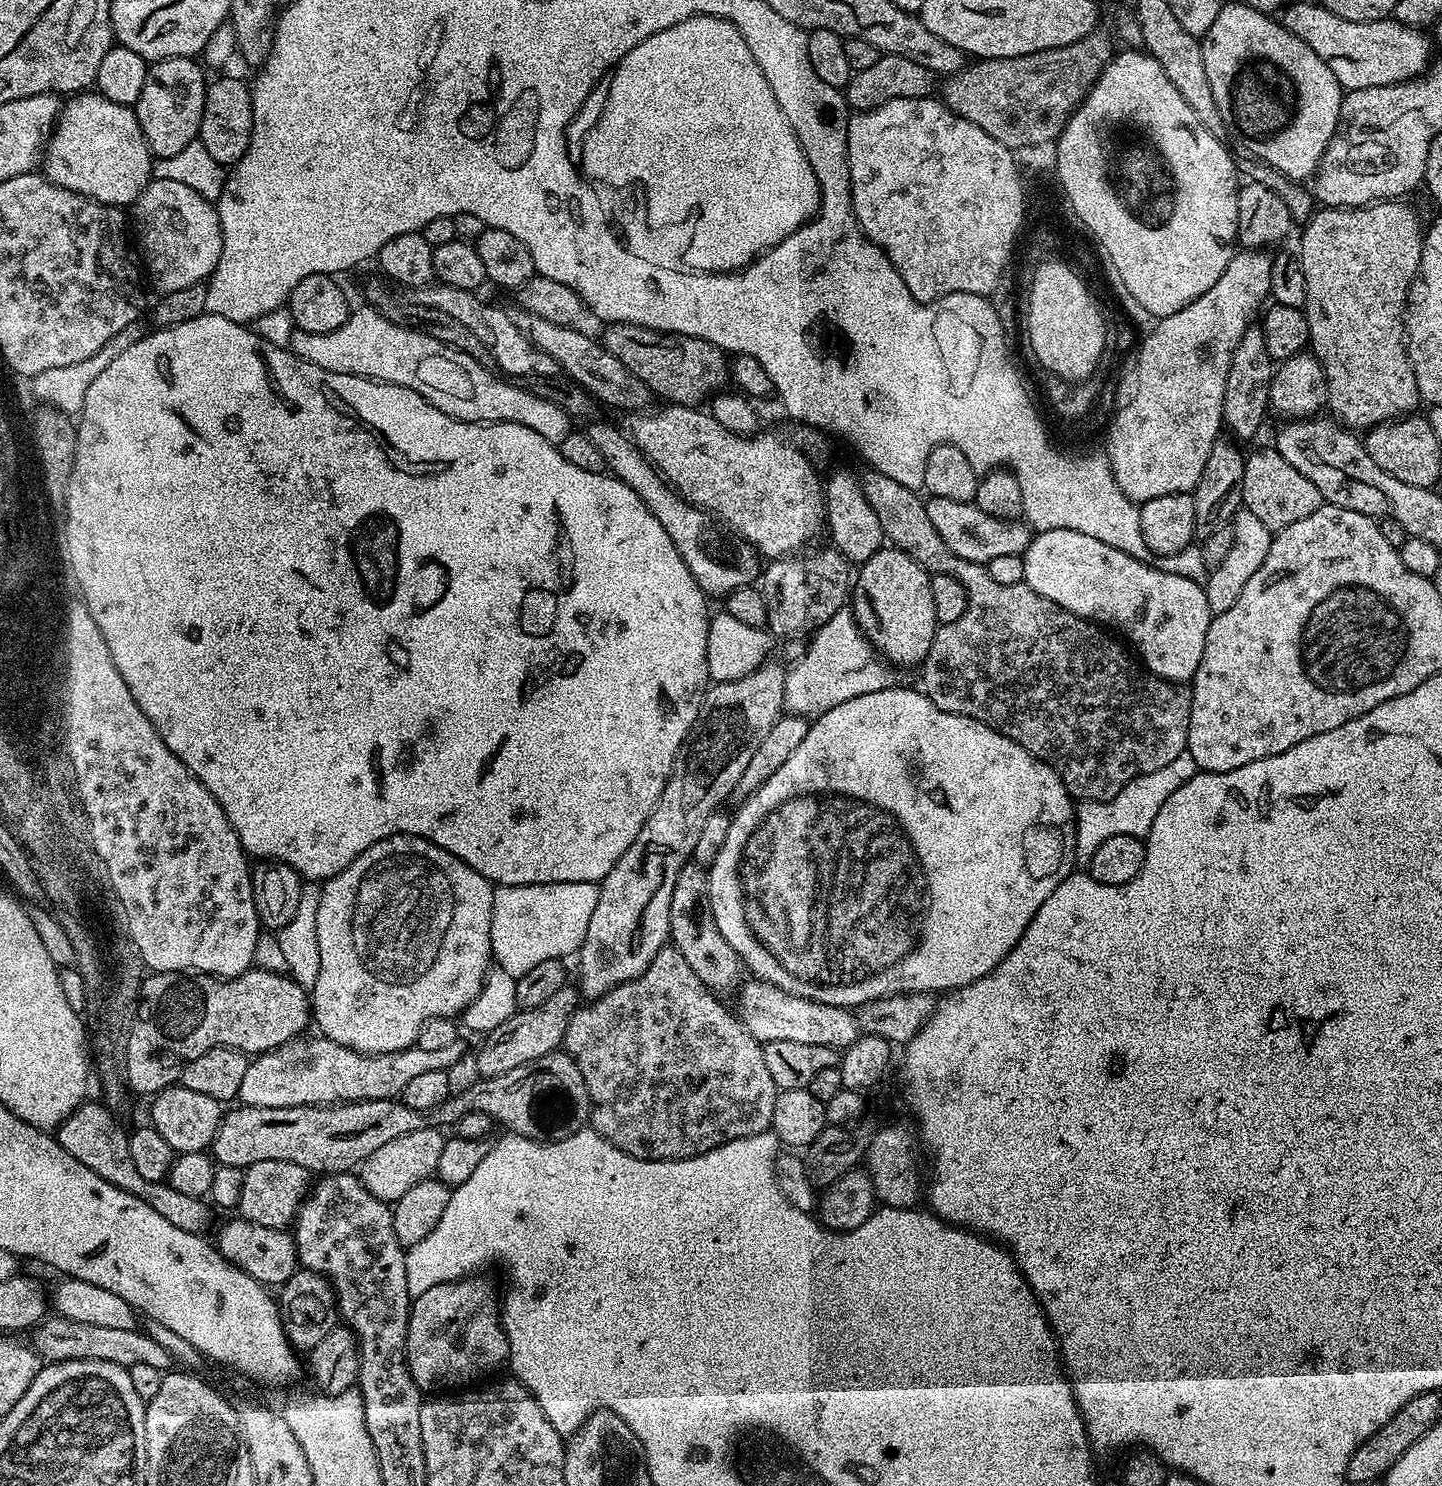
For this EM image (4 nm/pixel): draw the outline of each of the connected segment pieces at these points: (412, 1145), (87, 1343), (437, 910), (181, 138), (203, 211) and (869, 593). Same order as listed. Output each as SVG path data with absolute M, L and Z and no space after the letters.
M426 1127L394 1138L364 1159L359 1165L358 1177L370 1194L385 1202L395 1202L410 1190L410 1186L429 1179L435 1173L445 1139L445 1133L439 1127Z
M63 1318L55 1319L45 1319L34 1332L36 1335L34 1347L45 1361L106 1360L111 1364L120 1364L126 1369L139 1364L154 1366L161 1370L169 1367L167 1364L170 1364L170 1357L167 1350L158 1346L158 1342L154 1342L154 1338L150 1338L142 1330L136 1328L114 1330L113 1327L87 1325L86 1322Z
M397 834L374 842L346 870L323 881L318 902L318 982L310 990L310 1016L321 1028L327 1039L338 1042L355 1052L366 1052L370 1056L400 1052L415 1045L422 1022L439 1016L459 1017L465 1006L478 995L484 985L484 975L488 973L492 960L490 946L490 910L492 909L492 881L487 880L478 870L466 866L454 854L442 850L438 845L421 836Z
M175 56L149 63L146 86L142 86L142 94L138 94L134 107L138 126L142 126L142 134L153 157L170 158L199 137L206 87L204 74L205 69L191 56Z
M151 179L148 182L148 185L145 186L145 188L142 190L142 194L139 196L138 199L136 199L135 205L134 205L134 211L136 211L136 220L140 224L144 224L140 228L140 248L142 251L144 251L144 264L143 267L146 269L148 267L148 272L150 275L152 275L152 280L154 283L157 284L158 287L161 289L159 290L161 293L167 294L170 292L180 292L184 288L189 288L190 286L194 286L195 284L207 281L208 277L211 276L212 271L216 269L218 266L218 258L222 258L222 226L220 225L220 213L218 211L217 205L213 203L211 200L207 200L206 198L202 197L200 194L195 193L194 190L190 189L189 186L184 186L181 182L174 182L174 181L168 181L168 180L158 180L158 179Z
M885 546L876 551L866 563L859 565L857 572L860 573L857 576L855 573L854 587L850 592L850 611L856 617L856 625L864 631L876 651L893 665L923 665L926 654L936 637L938 627L934 594L931 593L932 576L930 573L910 553L891 546Z

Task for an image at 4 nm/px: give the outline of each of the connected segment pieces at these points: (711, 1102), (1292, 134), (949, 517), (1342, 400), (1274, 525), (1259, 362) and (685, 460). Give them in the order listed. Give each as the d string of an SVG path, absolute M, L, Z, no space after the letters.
M665 946L654 954L650 966L638 978L628 980L617 988L611 988L600 996L589 999L585 1006L577 1007L576 1011L568 1017L568 1025L564 1031L563 1047L578 1066L582 1078L586 1082L588 1091L588 1103L590 1105L590 1127L602 1138L606 1138L618 1150L630 1154L634 1158L643 1160L681 1160L696 1156L700 1152L709 1152L711 1148L722 1146L731 1140L746 1138L750 1134L767 1132L772 1126L774 1114L774 1098L777 1094L777 1086L774 1078L770 1078L770 1069L766 1066L764 1057L764 1044L755 1040L744 1025L735 1015L728 1013L723 1000L712 989L706 987L690 970L690 962L682 958L682 954L676 948Z
M1239 2L1225 3L1224 9L1218 14L1218 18L1214 18L1214 26L1210 26L1210 30L1206 30L1206 34L1202 37L1201 52L1210 88L1214 94L1214 101L1217 103L1218 113L1220 113L1227 131L1232 136L1233 134L1236 135L1237 142L1245 148L1243 151L1249 157L1269 163L1274 170L1281 171L1284 176L1287 176L1293 182L1311 181L1316 175L1322 154L1328 148L1328 143L1332 141L1333 134L1340 126L1342 89L1338 78L1334 78L1334 74L1330 74L1330 66L1326 66L1326 62L1322 62L1322 58L1318 58L1318 54L1314 54L1314 50L1310 50L1310 46L1306 46L1306 42L1302 42L1302 38L1298 38L1293 32L1286 30L1279 19L1273 18L1267 12L1254 10L1250 6L1242 6Z
M931 497L926 503L926 514L934 530L942 537L942 542L950 546L950 550L958 558L974 562L977 566L987 566L1001 554L1023 554L1028 549L1030 529L1027 523L1019 519L999 520L986 510L982 510L975 502L958 502L954 498Z
M1403 199L1382 200L1375 204L1367 204L1365 208L1326 208L1313 211L1312 217L1303 225L1304 233L1300 236L1300 252L1298 259L1302 266L1302 274L1306 278L1306 302L1303 314L1308 319L1308 343L1311 355L1324 367L1324 377L1328 387L1327 407L1332 407L1331 415L1349 430L1367 430L1378 424L1386 424L1401 419L1417 411L1416 404L1421 403L1418 386L1414 382L1414 370L1408 357L1408 345L1404 334L1404 318L1408 303L1408 291L1420 270L1420 259L1424 249L1425 229L1420 228L1420 220L1410 205Z
M1275 447L1260 448L1257 452L1248 452L1244 458L1242 474L1242 504L1250 510L1250 514L1262 522L1273 534L1281 532L1286 526L1294 526L1309 514L1314 514L1321 504L1325 503L1318 486L1310 482L1310 478L1298 474L1286 458L1277 452Z
M1250 326L1246 334L1242 334L1242 342L1238 342L1238 350L1234 350L1234 358L1230 362L1230 374L1226 378L1226 394L1222 394L1223 427L1227 431L1229 428L1233 432L1231 435L1237 441L1254 439L1264 424L1264 415L1269 415L1268 399L1273 371L1274 361L1270 350L1266 348L1266 334L1263 327Z
M665 403L664 408L660 408L657 412L652 412L653 410L640 410L635 413L636 416L632 421L629 422L626 426L627 431L630 433L632 443L640 449L640 452L643 456L648 459L648 463L664 477L665 481L689 505L695 506L697 509L703 510L705 513L711 514L721 525L729 524L731 531L735 533L737 537L741 540L745 540L747 544L751 544L753 549L761 557L767 558L769 561L779 560L785 556L790 556L801 551L800 548L803 544L808 544L812 539L815 538L819 532L822 532L822 529L826 524L826 517L824 514L824 490L822 487L822 476L816 473L817 465L813 461L809 460L799 448L796 447L795 443L783 440L780 436L775 436L772 432L767 432L767 430L761 431L755 436L739 436L734 434L730 430L726 430L722 425L720 425L715 415L709 414L707 411L701 410L696 406L685 406L682 404L669 404Z

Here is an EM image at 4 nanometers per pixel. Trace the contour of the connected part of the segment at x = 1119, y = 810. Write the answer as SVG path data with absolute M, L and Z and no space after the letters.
M1190 755L1179 756L1170 762L1170 766L1162 766L1162 770L1142 774L1134 778L1125 788L1118 790L1114 798L1109 800L1081 800L1076 809L1076 858L1080 862L1091 861L1092 856L1106 842L1106 838L1115 836L1147 837L1154 818L1158 818L1158 810L1166 803L1166 798L1178 790L1190 778L1196 776L1198 769L1194 758Z

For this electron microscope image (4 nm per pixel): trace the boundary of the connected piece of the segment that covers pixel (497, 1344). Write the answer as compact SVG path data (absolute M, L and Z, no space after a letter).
M465 1278L453 1280L451 1284L439 1284L424 1289L411 1301L408 1309L408 1332L404 1335L404 1359L414 1382L421 1390L437 1384L440 1390L456 1390L468 1386L471 1380L492 1372L508 1358L508 1335L502 1323L502 1300L498 1288L488 1280Z

